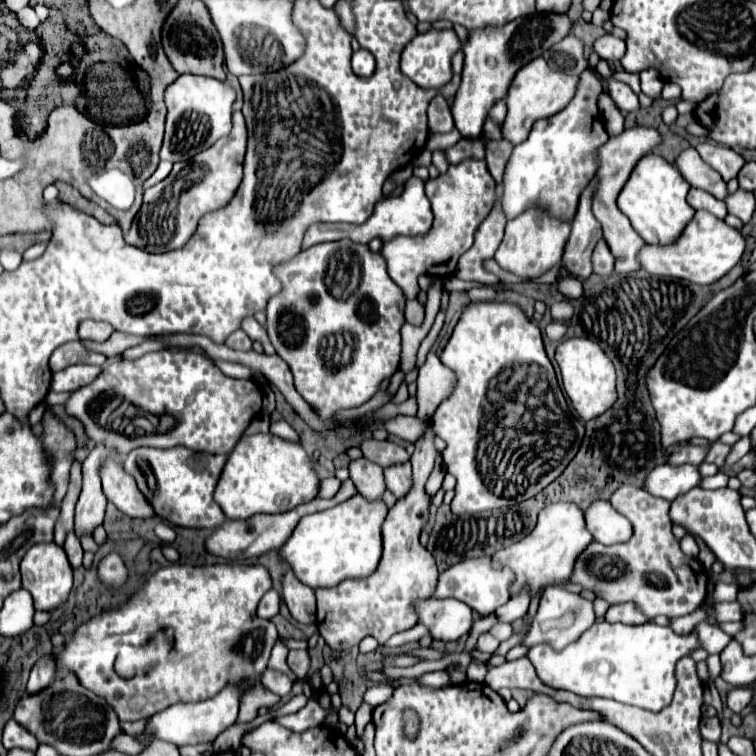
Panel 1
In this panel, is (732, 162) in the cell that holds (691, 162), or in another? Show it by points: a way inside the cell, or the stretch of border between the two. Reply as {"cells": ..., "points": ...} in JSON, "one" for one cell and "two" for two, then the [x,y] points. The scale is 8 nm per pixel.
{"cells":"two","points":[[695,144],[703,161],[715,169],[723,178],[723,181],[726,182]]}

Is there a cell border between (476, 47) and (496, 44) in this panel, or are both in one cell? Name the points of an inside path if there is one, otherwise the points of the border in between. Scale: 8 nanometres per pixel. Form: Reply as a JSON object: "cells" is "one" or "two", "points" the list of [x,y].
{"cells":"one","points":[[486,45]]}

